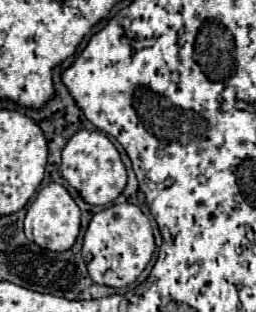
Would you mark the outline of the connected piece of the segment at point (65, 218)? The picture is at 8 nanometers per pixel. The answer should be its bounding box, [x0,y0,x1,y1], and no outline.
[25,182,81,250]

